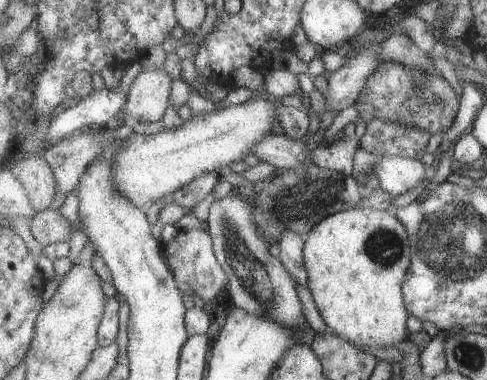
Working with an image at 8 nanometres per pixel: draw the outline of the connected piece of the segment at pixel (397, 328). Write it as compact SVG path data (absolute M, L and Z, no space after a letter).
M351 208L349 210L331 214L330 216L328 215L319 222L319 225L315 225L313 231L311 231L307 237L304 251L307 271L309 271L309 281L307 284L317 310L322 316L324 323L327 325L328 330L361 347L379 348L390 347L391 345L399 346L403 339L407 339L407 335L410 334L407 329L409 311L407 311L407 305L405 305L403 283L407 281L407 271L409 271L409 268L411 267L414 253L413 249L411 249L411 237L409 237L409 231L407 231L405 223L391 211L375 208Z

